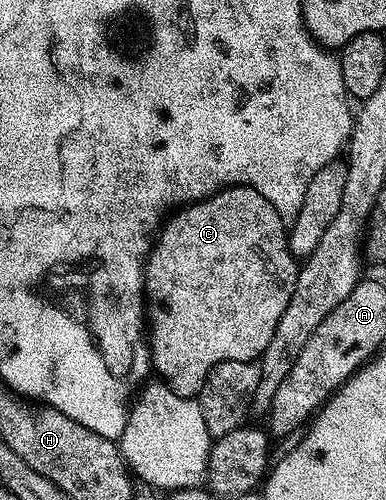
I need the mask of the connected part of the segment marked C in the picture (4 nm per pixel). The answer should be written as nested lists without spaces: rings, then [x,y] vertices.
[[[227,187],[200,203],[191,203],[173,214],[159,230],[156,242],[146,260],[146,277],[144,280],[144,303],[148,308],[148,342],[150,345],[150,361],[153,370],[158,371],[157,378],[169,385],[172,393],[180,393],[180,397],[193,399],[202,394],[202,386],[208,373],[218,363],[224,361],[258,361],[264,349],[268,349],[268,341],[272,341],[272,333],[276,333],[276,325],[280,325],[280,317],[284,317],[284,309],[288,309],[288,301],[292,301],[292,293],[296,289],[296,281],[300,270],[299,260],[290,250],[288,227],[280,213],[264,197],[264,193],[256,193],[251,187]]]

